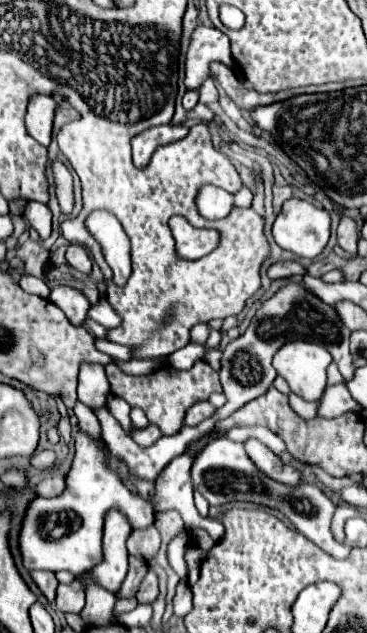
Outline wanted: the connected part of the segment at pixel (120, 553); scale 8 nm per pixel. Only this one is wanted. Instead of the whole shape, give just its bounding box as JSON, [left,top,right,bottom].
[91,510,131,592]

